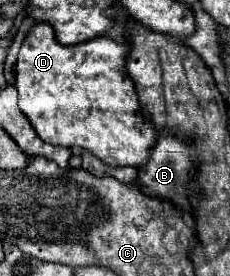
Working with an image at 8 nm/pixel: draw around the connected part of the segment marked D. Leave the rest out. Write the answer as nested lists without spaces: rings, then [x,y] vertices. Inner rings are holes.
[[[36,24],[22,42],[16,62],[18,106],[38,132],[38,136],[52,146],[78,146],[92,152],[100,162],[112,168],[132,166],[142,168],[150,156],[150,140],[140,136],[140,114],[136,104],[136,90],[128,76],[124,76],[124,58],[128,44],[118,44],[112,38],[98,36],[76,46],[62,46],[52,38],[48,24]]]

